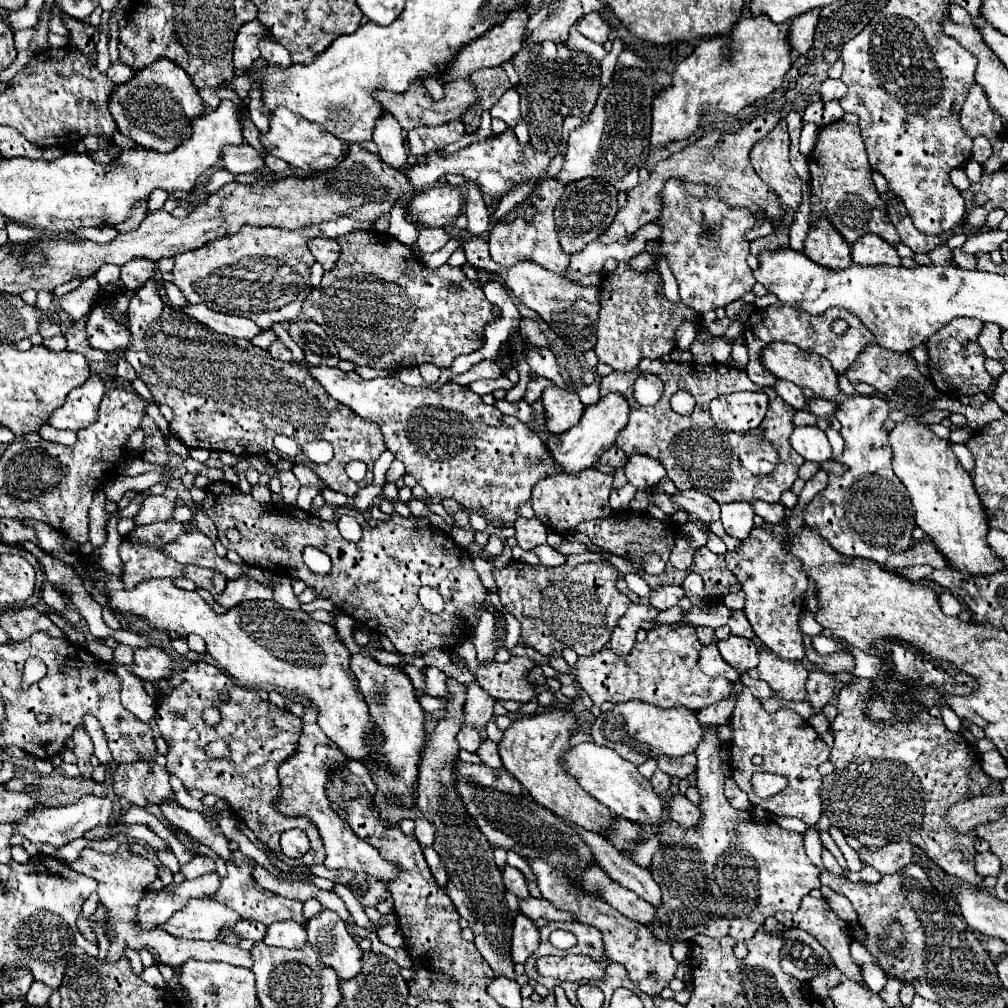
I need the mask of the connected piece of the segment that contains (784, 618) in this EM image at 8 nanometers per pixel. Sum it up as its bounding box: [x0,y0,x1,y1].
[727,527,807,659]

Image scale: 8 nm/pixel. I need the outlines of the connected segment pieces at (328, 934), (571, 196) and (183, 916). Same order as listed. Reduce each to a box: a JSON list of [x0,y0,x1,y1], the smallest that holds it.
[[307,909,363,981],[553,177,619,255],[163,899,241,941]]

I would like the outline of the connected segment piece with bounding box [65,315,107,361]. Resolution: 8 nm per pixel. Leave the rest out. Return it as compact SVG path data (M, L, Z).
M87 315L81 317L77 323L73 323L73 325L67 329L67 333L65 333L67 349L81 353L87 361L103 361L103 359L107 359L107 353L105 353L105 351L93 349L93 347L89 345L87 335L85 335L85 323L87 323Z

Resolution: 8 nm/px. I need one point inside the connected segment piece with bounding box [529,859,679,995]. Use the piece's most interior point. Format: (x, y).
(649, 962)

